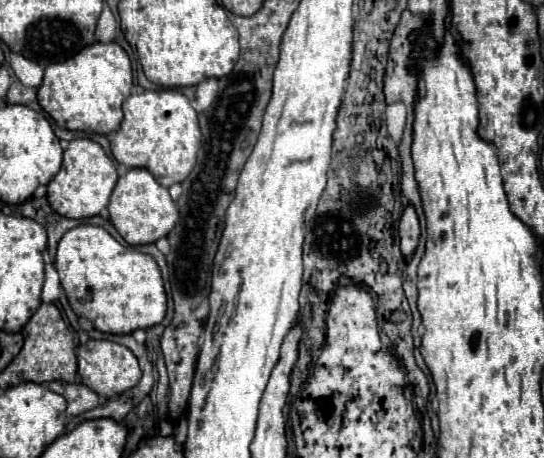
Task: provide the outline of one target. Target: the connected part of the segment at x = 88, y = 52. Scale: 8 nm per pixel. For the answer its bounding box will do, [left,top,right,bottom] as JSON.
[39,43,133,135]

